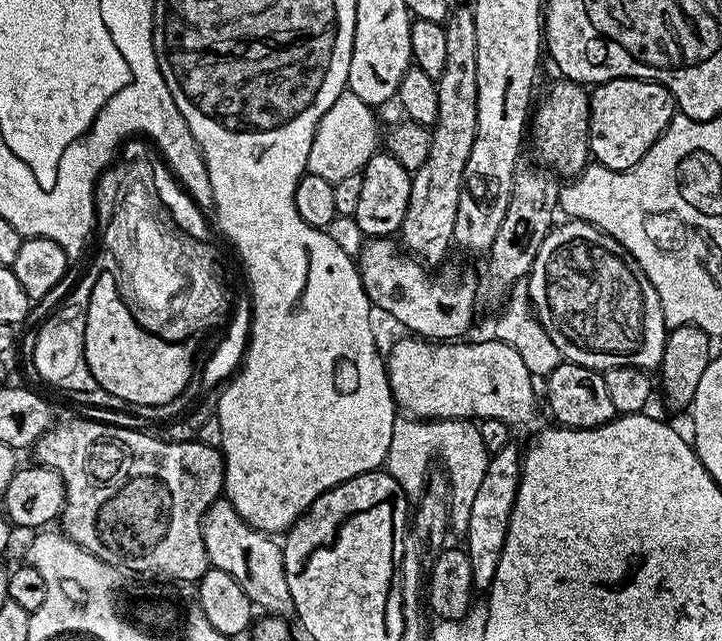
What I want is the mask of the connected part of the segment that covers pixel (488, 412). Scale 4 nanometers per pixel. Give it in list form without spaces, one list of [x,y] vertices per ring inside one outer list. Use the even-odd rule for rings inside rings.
[[[423,338],[407,339],[398,341],[389,352],[386,352],[386,367],[392,397],[405,413],[421,420],[455,420],[458,414],[471,414],[480,420],[501,420],[510,426],[528,424],[535,418],[536,388],[532,385],[534,377],[522,362],[521,355],[512,346],[495,338],[476,340],[473,344],[464,344],[465,342],[435,344]]]

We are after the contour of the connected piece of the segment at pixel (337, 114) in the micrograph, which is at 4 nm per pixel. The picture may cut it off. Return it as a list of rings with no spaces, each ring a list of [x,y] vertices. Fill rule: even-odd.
[[[345,90],[316,126],[308,155],[308,172],[318,174],[318,178],[326,178],[332,184],[363,173],[370,158],[378,152],[376,116],[372,112],[375,112],[373,105],[362,102],[358,94]]]

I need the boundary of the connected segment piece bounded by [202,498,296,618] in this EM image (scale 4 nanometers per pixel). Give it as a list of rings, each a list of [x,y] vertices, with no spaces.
[[[227,498],[216,500],[206,510],[202,522],[202,542],[206,546],[209,565],[226,570],[226,574],[230,574],[230,578],[246,590],[246,598],[250,598],[257,609],[265,608],[265,613],[292,618],[296,611],[294,598],[290,598],[290,586],[286,586],[284,550],[272,540],[275,539],[269,533],[251,528]]]

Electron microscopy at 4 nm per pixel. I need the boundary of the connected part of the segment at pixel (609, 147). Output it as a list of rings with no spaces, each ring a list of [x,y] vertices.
[[[618,78],[605,84],[595,85],[588,97],[588,151],[595,163],[615,172],[630,170],[658,142],[658,138],[668,128],[673,116],[677,115],[676,101],[665,88],[652,80]]]

